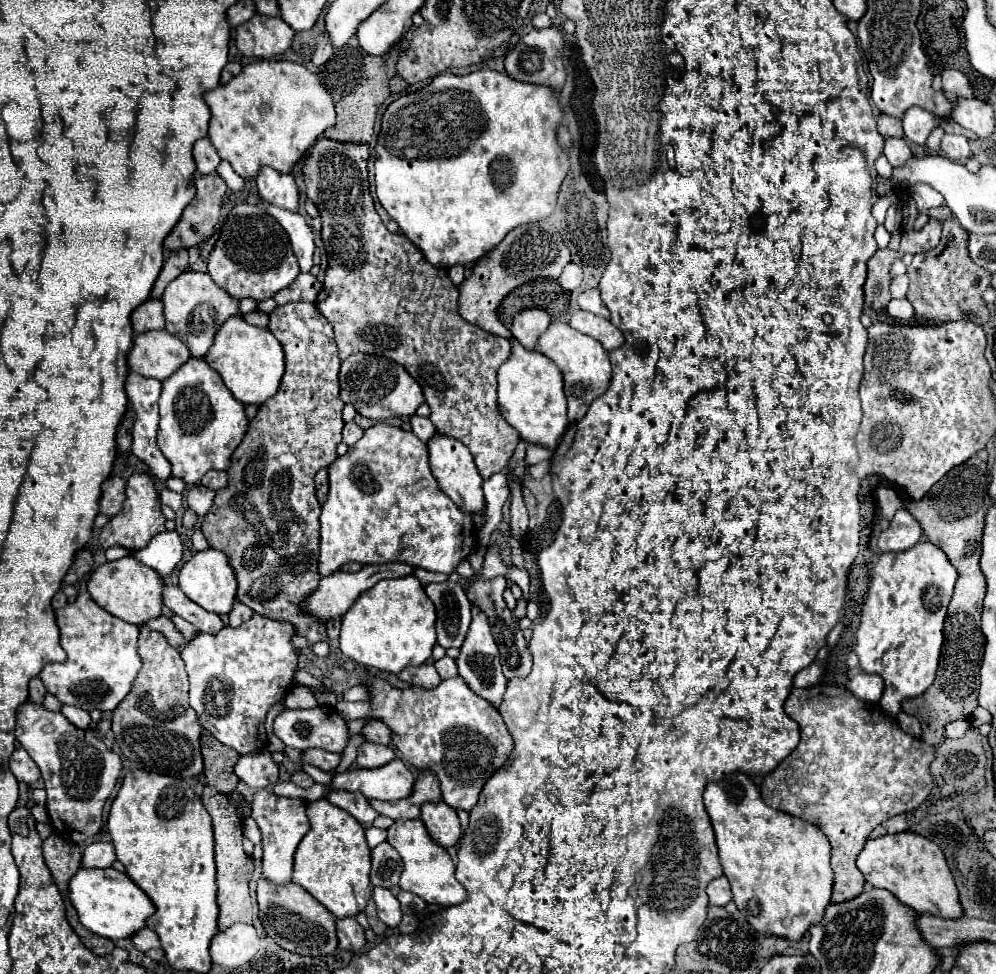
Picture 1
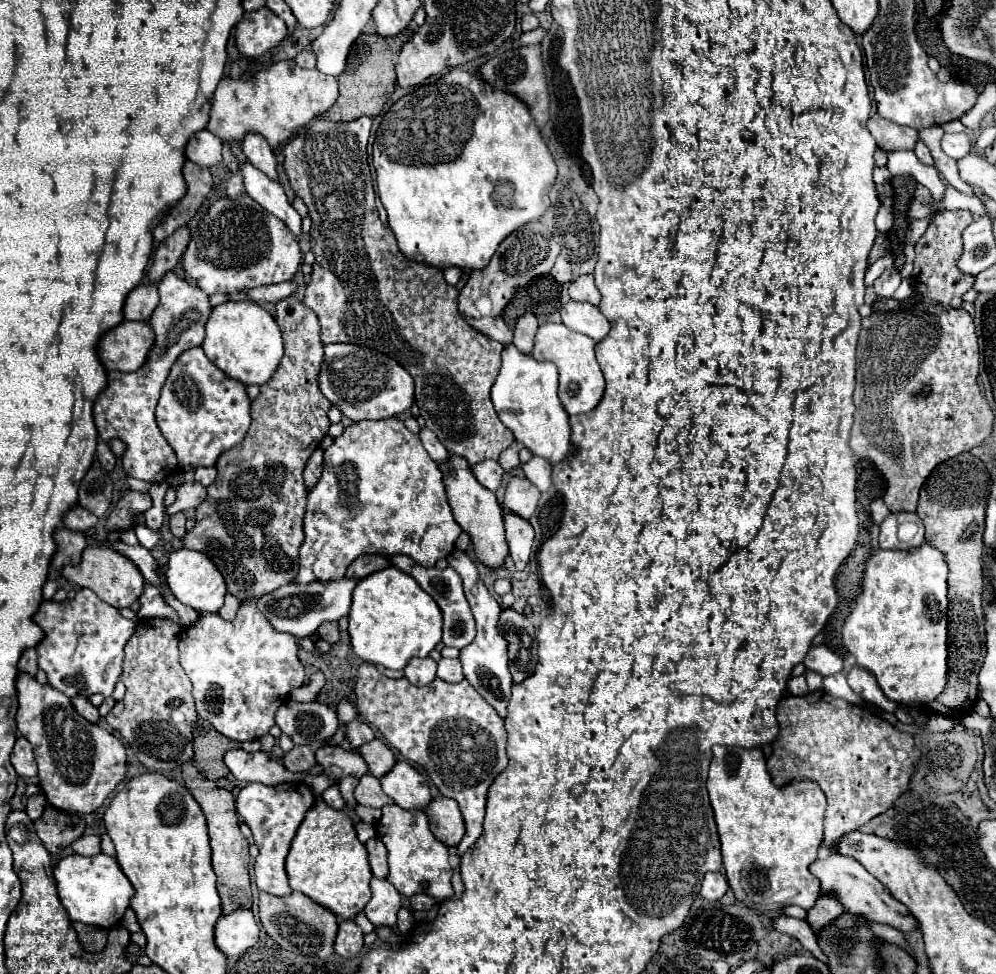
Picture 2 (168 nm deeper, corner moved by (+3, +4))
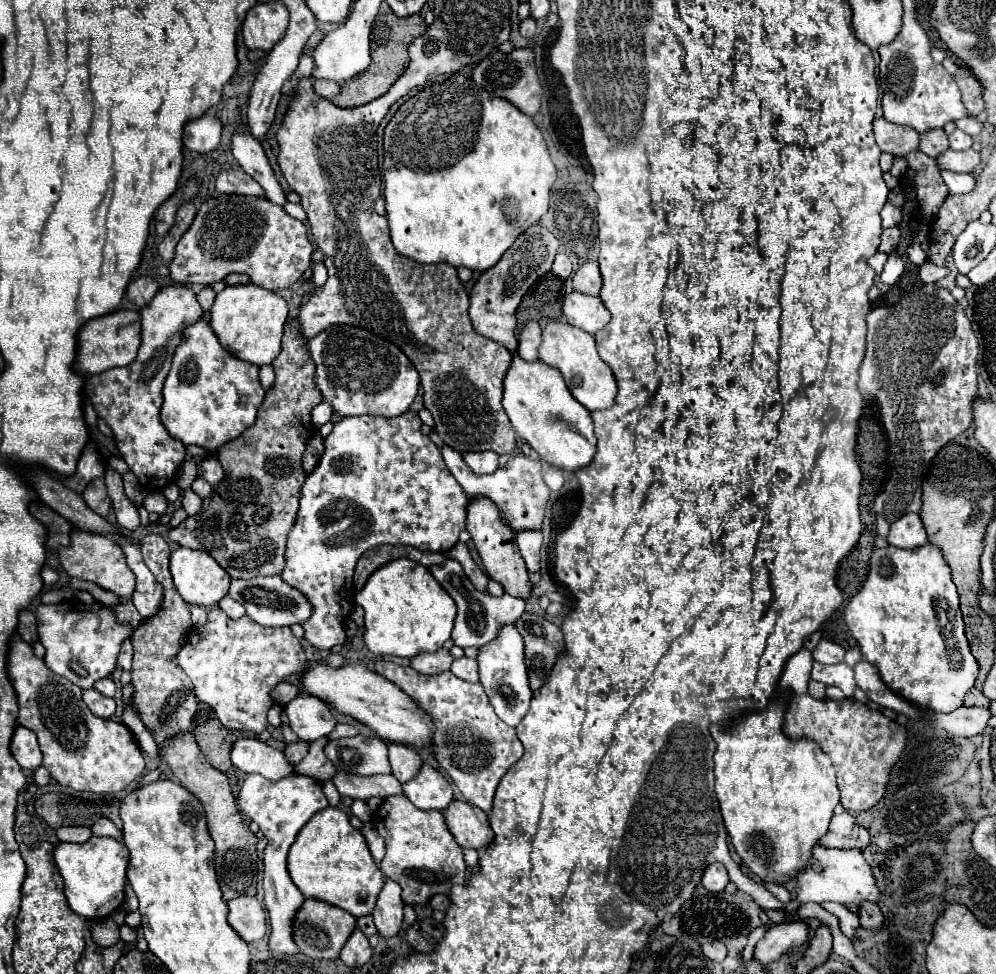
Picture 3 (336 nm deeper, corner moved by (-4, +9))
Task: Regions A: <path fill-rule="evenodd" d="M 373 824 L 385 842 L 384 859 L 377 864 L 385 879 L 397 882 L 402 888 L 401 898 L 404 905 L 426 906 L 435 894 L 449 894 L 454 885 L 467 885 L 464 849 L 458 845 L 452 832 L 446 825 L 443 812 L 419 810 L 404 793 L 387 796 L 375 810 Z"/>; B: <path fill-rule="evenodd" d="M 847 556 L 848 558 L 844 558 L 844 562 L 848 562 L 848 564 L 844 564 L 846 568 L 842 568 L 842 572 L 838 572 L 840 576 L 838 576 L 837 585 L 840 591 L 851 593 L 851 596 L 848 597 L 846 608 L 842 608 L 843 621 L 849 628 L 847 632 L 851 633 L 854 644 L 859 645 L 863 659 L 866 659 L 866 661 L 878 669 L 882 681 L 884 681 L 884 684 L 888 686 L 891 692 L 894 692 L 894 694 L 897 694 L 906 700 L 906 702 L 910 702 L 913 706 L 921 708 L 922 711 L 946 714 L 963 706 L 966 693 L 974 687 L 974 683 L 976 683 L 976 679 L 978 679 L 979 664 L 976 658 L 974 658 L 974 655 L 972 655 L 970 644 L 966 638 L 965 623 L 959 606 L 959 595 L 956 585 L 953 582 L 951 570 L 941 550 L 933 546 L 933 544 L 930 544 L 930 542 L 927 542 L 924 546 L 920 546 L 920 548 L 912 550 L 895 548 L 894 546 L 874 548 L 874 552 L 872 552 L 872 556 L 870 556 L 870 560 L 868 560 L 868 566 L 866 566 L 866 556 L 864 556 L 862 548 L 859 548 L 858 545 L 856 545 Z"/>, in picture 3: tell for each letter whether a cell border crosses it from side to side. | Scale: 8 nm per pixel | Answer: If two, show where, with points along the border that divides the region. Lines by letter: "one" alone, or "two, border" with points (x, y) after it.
A: one
B: one

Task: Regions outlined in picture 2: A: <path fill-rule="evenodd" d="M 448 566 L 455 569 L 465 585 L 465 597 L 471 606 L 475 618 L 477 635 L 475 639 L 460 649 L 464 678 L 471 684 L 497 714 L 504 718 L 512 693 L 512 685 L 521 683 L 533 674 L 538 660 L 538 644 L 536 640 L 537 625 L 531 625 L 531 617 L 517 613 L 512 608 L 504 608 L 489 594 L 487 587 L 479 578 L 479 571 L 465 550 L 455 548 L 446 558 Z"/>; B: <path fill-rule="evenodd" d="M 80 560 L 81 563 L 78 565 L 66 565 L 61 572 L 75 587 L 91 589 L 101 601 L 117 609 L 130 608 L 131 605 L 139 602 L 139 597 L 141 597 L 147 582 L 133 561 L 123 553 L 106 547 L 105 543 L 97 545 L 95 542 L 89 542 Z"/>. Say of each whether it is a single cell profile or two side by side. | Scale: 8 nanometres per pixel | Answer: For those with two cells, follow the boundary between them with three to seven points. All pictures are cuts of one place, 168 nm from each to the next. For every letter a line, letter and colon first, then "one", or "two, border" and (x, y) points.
A: two, border (503, 607), (495, 625), (498, 632), (506, 640), (508, 670), (514, 682)
B: one

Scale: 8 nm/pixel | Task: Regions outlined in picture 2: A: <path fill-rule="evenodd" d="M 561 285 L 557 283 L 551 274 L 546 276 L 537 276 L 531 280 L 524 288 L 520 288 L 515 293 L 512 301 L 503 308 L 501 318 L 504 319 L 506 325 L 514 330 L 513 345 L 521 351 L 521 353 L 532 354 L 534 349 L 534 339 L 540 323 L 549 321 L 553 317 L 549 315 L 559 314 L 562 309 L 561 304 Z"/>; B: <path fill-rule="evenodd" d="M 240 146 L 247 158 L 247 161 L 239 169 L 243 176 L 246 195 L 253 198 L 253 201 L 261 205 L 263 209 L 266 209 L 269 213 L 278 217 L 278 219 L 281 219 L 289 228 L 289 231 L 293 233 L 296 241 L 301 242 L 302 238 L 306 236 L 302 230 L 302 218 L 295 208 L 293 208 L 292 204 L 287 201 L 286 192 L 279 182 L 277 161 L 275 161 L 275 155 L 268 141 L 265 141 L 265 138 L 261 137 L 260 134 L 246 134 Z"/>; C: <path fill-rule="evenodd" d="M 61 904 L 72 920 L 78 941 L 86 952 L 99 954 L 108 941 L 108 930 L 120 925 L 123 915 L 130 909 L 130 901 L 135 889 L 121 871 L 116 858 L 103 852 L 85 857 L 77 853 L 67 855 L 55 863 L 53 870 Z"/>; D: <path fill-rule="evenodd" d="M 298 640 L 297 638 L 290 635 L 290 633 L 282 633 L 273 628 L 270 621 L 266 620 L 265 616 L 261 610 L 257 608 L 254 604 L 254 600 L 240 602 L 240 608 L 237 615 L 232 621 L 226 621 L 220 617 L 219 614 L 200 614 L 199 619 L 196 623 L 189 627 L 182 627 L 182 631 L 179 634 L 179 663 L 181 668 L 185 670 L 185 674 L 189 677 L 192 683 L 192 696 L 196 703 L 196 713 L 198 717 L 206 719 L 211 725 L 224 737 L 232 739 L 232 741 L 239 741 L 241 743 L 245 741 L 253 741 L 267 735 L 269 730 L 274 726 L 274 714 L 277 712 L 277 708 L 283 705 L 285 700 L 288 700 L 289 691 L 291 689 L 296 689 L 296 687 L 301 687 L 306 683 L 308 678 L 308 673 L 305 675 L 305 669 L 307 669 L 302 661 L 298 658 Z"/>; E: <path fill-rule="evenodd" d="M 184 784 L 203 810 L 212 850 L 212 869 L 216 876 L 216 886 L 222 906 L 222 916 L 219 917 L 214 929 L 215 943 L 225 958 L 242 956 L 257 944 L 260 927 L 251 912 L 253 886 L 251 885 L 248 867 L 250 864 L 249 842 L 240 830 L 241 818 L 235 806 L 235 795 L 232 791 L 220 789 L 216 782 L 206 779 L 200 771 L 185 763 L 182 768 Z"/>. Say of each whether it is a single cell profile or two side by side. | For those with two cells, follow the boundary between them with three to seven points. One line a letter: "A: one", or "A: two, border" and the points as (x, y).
A: two, border (539, 323), (535, 316), (530, 311), (527, 311), (515, 321), (514, 329)
B: two, border (246, 162), (250, 162), (278, 182)
C: two, border (72, 922), (76, 920), (87, 925), (108, 929)
D: one
E: two, border (250, 910), (247, 908), (236, 908), (228, 914), (222, 915)

